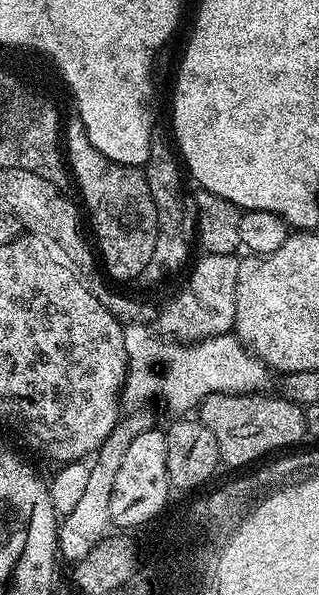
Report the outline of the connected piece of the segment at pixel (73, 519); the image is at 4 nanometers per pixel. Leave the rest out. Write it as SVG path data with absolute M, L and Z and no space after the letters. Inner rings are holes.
M130 412L127 418L125 415L119 421L116 428L112 428L108 440L104 440L96 457L90 462L84 497L77 502L76 508L72 508L72 512L64 515L58 523L58 554L66 557L70 564L84 560L88 552L93 550L96 544L100 544L111 529L112 484L116 484L116 472L120 472L124 452L128 452L128 444L132 444L132 440L136 440L140 432L148 432L156 426L152 415L142 413L146 412Z

